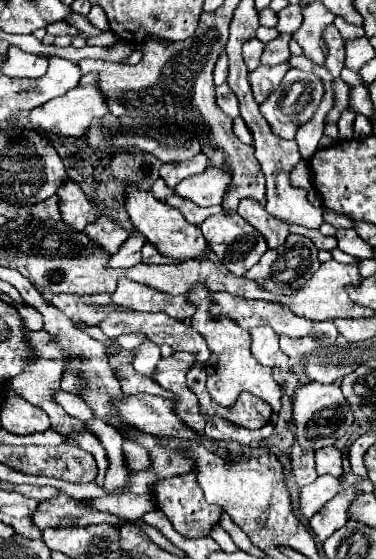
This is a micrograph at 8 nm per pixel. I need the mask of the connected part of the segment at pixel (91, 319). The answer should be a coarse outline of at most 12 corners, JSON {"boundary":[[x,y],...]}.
{"boundary":[[53,295],[51,303],[63,311],[75,327],[97,341],[105,339],[99,325],[105,315],[93,311],[95,303],[111,303],[111,295]]}

